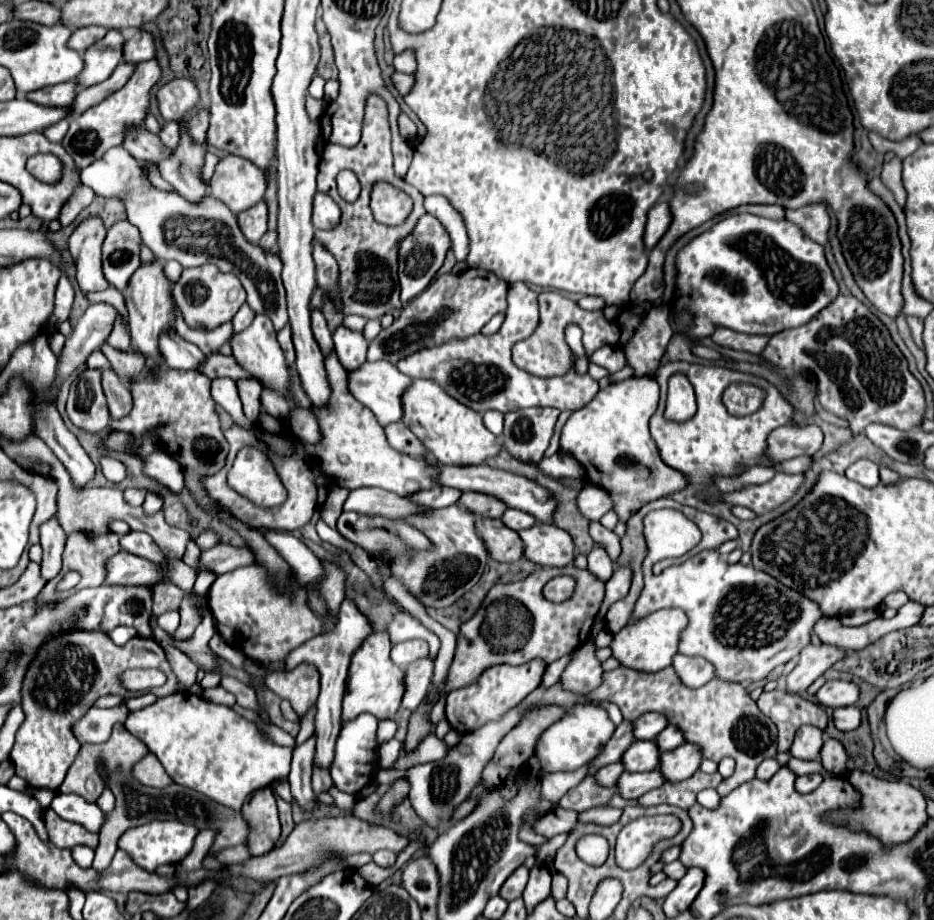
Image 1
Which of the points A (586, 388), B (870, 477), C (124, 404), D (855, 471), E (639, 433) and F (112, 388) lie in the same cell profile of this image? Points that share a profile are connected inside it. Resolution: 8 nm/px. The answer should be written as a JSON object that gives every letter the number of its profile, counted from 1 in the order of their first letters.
{"A":1,"B":2,"C":3,"D":2,"E":4,"F":3}

